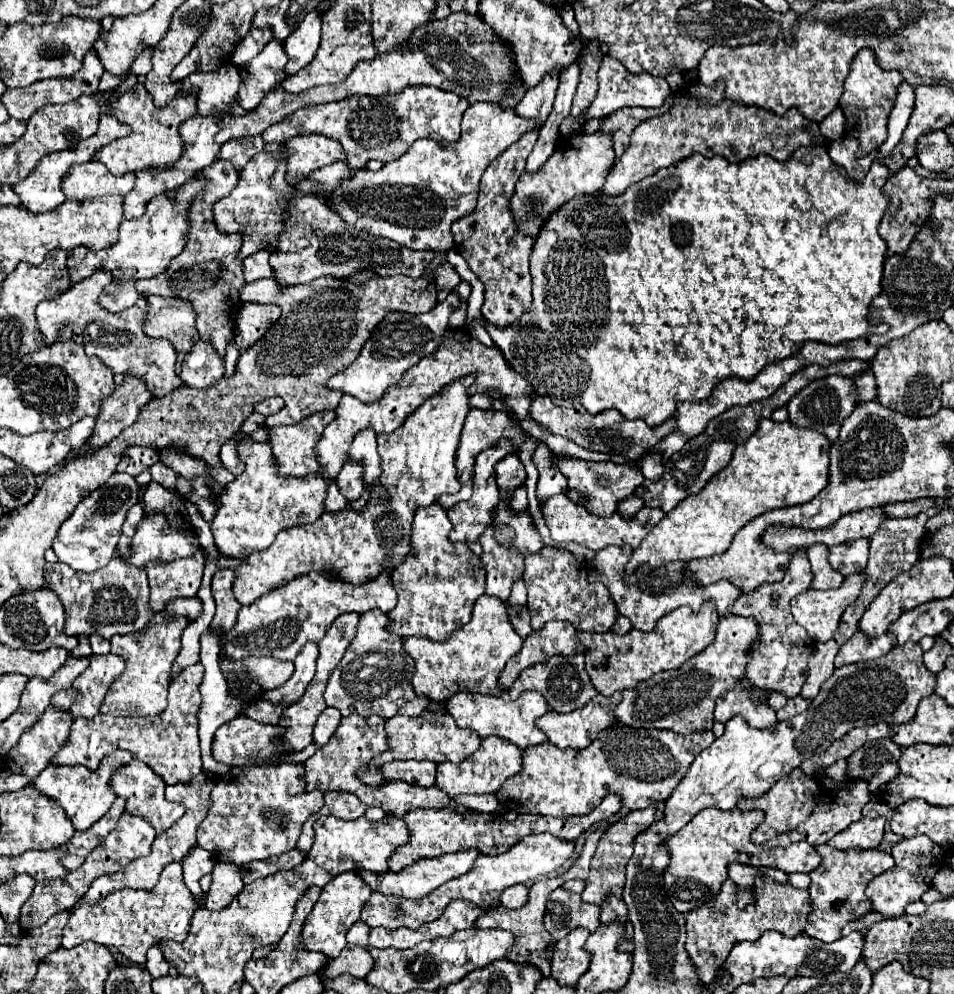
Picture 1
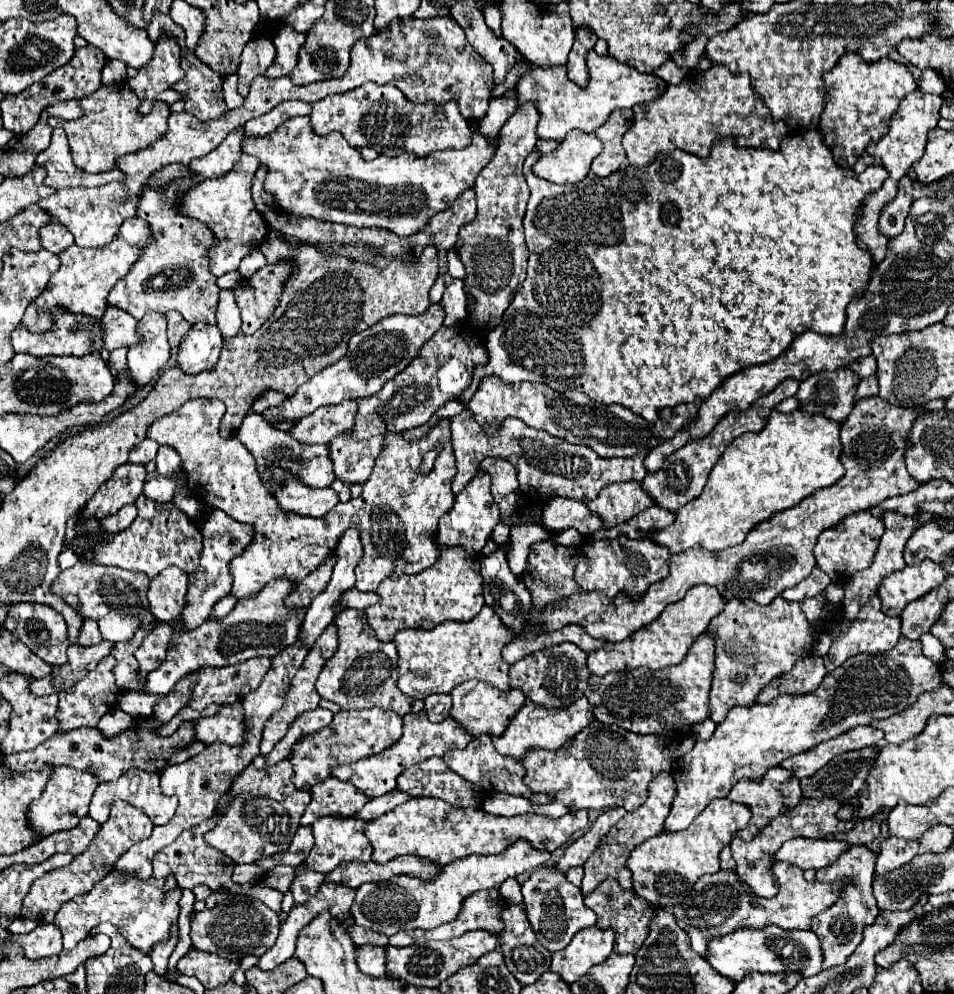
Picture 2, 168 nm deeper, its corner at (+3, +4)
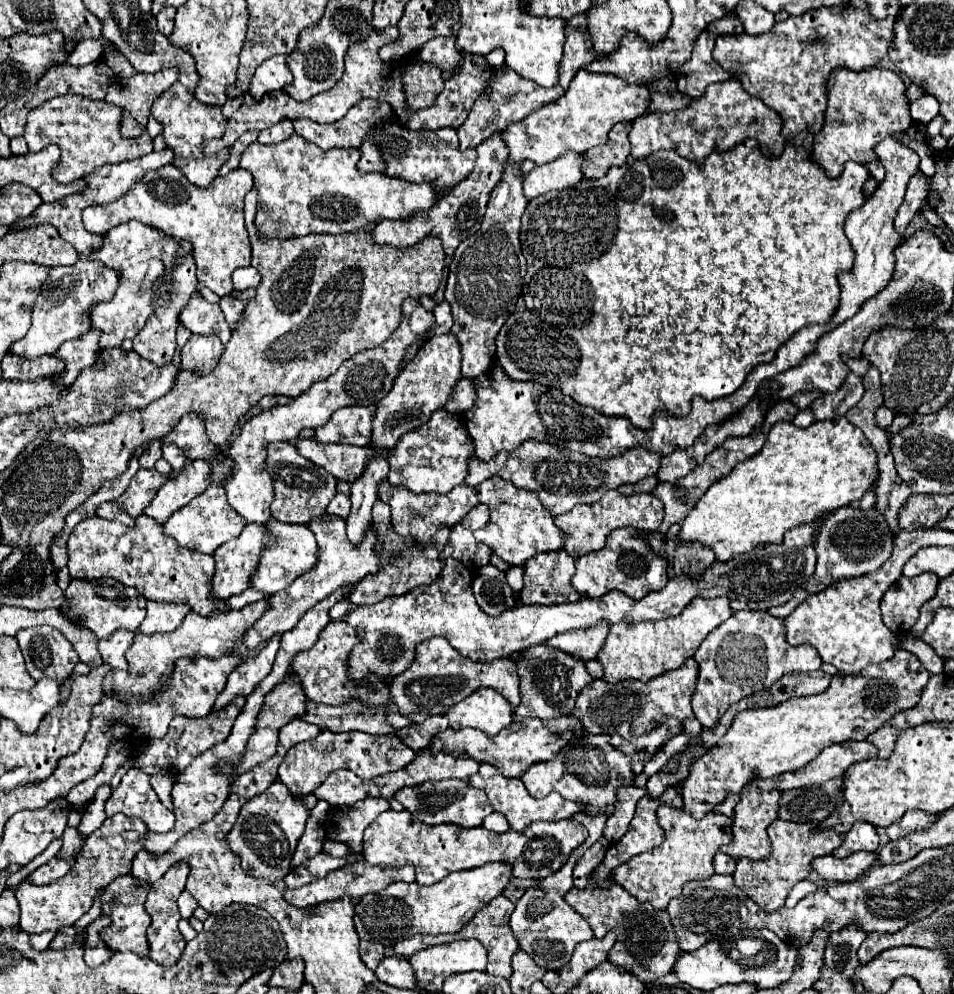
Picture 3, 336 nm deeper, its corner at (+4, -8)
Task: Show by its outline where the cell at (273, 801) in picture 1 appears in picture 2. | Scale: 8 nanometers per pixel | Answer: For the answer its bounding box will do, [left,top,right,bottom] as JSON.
[204,759,310,863]

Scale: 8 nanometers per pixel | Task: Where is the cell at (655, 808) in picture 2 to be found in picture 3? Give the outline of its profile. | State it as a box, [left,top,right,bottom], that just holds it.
[591,787,683,889]

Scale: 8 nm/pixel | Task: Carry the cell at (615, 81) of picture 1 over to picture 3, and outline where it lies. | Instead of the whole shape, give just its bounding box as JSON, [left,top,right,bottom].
[501,69,649,165]

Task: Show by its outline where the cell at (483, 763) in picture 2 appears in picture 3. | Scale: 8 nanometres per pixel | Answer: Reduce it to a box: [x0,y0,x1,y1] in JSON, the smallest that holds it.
[469,763,585,831]

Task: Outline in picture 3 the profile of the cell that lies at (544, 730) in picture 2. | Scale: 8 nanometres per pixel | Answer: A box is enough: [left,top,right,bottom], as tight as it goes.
[433,717,581,777]

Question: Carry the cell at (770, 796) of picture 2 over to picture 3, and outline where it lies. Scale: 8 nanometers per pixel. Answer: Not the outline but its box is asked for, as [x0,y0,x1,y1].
[721,783,779,859]

